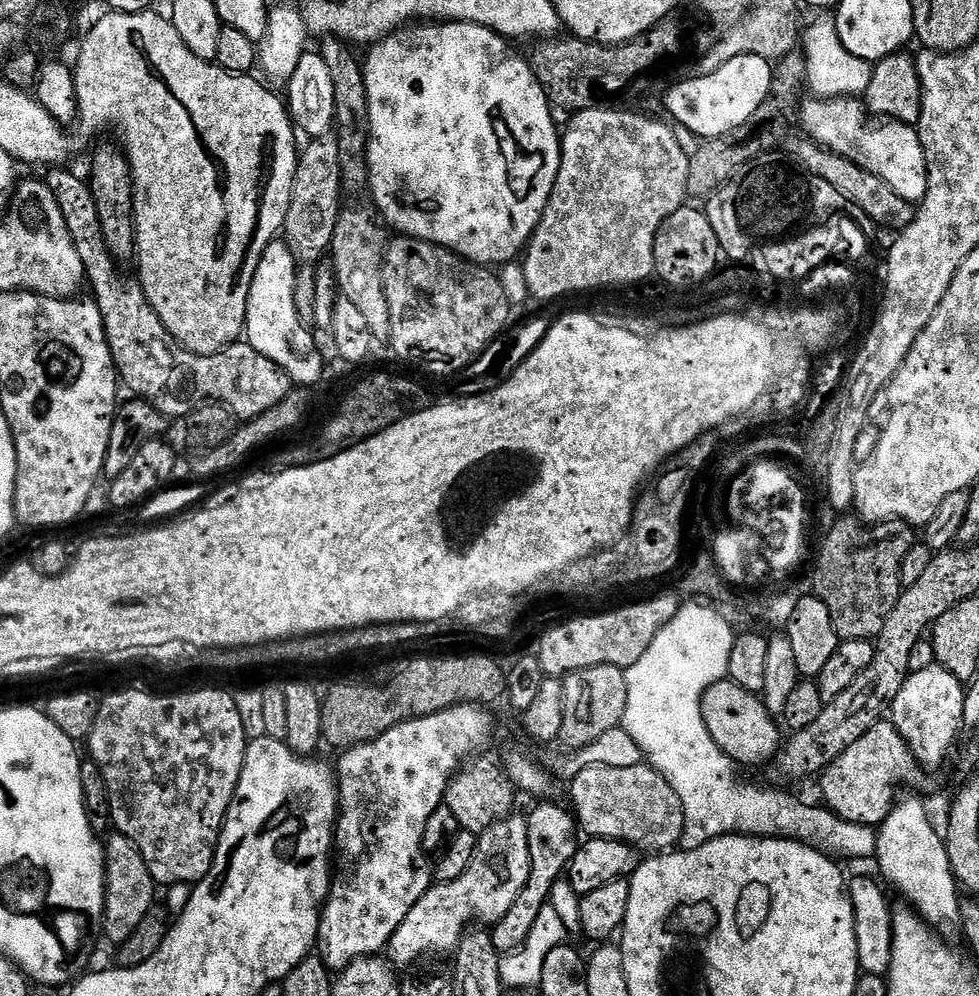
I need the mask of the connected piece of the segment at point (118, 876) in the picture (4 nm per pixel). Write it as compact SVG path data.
M112 834L104 844L104 926L103 935L108 935L112 946L118 946L138 930L142 918L150 914L157 903L158 885L152 879L150 870L138 850L138 846L130 838Z

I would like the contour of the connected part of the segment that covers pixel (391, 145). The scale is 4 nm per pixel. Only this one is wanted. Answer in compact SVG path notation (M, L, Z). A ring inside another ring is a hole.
M420 22L415 26L398 28L389 36L384 37L384 39L377 40L375 44L367 49L368 61L365 59L362 64L364 81L366 82L366 90L368 91L368 105L370 106L367 187L369 189L372 188L372 196L376 199L374 204L378 209L379 215L393 229L396 227L395 231L397 233L413 236L416 240L429 240L432 244L439 244L441 248L447 248L449 252L463 256L464 259L470 260L474 264L485 266L511 264L527 249L528 242L536 232L538 222L546 210L546 202L550 202L550 194L554 190L554 182L558 178L558 170L560 169L560 142L562 138L552 138L552 135L558 131L558 128L550 128L549 123L548 152L544 154L546 162L544 162L544 168L540 172L532 172L530 176L522 178L520 184L516 184L518 188L514 188L514 192L512 192L512 188L506 184L506 172L504 172L504 168L500 170L502 158L498 154L498 148L496 148L496 142L494 142L494 136L492 136L490 116L486 116L486 112L488 112L486 108L490 108L490 98L492 98L492 102L494 102L494 98L504 98L504 106L510 106L510 104L512 106L532 106L532 112L534 112L534 106L546 106L546 110L554 110L547 92L545 92L539 78L536 77L535 72L532 70L531 63L525 57L523 60L518 53L512 52L511 46L513 47L511 43L506 42L505 37L477 24Z

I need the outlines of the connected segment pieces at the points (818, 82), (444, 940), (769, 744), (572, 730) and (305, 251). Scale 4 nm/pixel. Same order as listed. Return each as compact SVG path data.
M820 14L812 25L805 27L802 32L802 51L808 59L808 86L807 91L813 97L821 100L839 100L841 98L860 98L868 87L874 84L874 64L873 61L863 60L854 54L850 54L850 50L846 50L846 46L842 46L842 38L838 38L838 26L836 25L836 17L832 14Z
M509 814L494 826L490 826L484 832L479 833L476 853L466 870L466 874L462 874L462 878L445 884L433 883L432 887L426 890L426 894L422 894L422 898L418 898L418 902L414 902L414 910L410 910L410 914L406 914L402 926L398 926L398 930L392 936L392 941L386 949L392 964L411 966L421 958L427 957L424 956L427 952L449 951L448 953L451 953L459 945L464 933L469 931L471 924L468 923L472 919L495 922L507 914L510 906L514 906L518 894L522 894L522 890L530 878L530 862L532 861L527 819L523 815L516 815Z
M731 678L720 680L705 690L702 698L702 718L706 722L706 730L710 730L710 738L714 738L714 742L718 742L721 750L737 765L764 764L767 760L769 763L782 747L782 736L780 740L780 732L776 729L777 721L764 705L763 699L755 692L748 692Z
M603 664L590 666L586 670L571 672L563 677L564 686L564 725L558 737L571 750L579 750L598 742L606 730L621 727L626 714L626 671L618 666Z
M335 135L313 136L307 141L308 145L303 145L296 162L296 173L294 174L294 186L292 187L292 197L290 206L286 210L286 218L282 229L282 239L287 244L288 249L294 254L294 258L300 264L319 265L319 260L329 255L334 238L334 226L338 222L338 214L342 207L340 200L340 188L342 189L342 166L338 162L338 142Z

